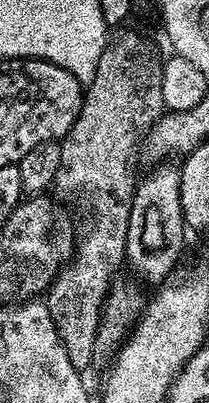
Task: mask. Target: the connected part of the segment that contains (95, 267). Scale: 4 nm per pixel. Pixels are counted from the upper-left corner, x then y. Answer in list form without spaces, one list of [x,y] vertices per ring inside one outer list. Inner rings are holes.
[[[124,33],[121,37],[113,36],[108,44],[104,46],[102,51],[102,59],[98,59],[98,71],[94,71],[94,79],[90,82],[84,91],[84,103],[82,111],[78,115],[78,119],[74,121],[74,127],[70,127],[70,131],[65,135],[64,140],[59,142],[60,146],[60,162],[58,163],[58,175],[56,176],[56,184],[54,186],[55,192],[60,192],[62,196],[68,201],[73,201],[82,212],[88,216],[88,230],[84,233],[84,238],[75,242],[75,252],[70,261],[65,264],[64,268],[56,274],[52,284],[46,290],[46,304],[50,315],[56,324],[58,335],[62,339],[62,343],[66,347],[66,355],[70,355],[70,363],[74,363],[74,367],[79,370],[87,368],[91,363],[91,355],[94,350],[95,335],[98,334],[100,313],[103,311],[103,303],[107,297],[108,289],[112,282],[118,277],[121,272],[120,264],[125,264],[126,258],[124,252],[126,251],[126,231],[130,223],[130,207],[132,200],[136,194],[136,186],[138,184],[138,172],[136,173],[136,152],[139,154],[142,149],[142,142],[147,137],[149,131],[152,129],[152,124],[160,120],[164,116],[166,110],[164,107],[164,100],[162,99],[162,71],[164,70],[162,64],[162,56],[156,50],[156,45],[152,41],[147,41],[140,33]]]

